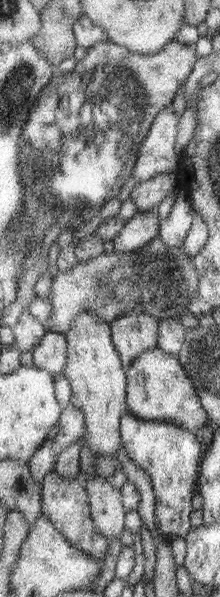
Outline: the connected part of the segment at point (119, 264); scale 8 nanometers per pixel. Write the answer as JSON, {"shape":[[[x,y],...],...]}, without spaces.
{"shape":[[[157,237],[145,248],[133,252],[105,253],[61,271],[54,278],[51,296],[47,298],[51,305],[47,326],[52,331],[66,334],[76,317],[85,310],[99,314],[109,323],[132,309],[143,310],[143,313],[150,313],[159,319],[179,319],[188,312],[199,287],[200,276],[191,253],[184,248],[170,250],[167,243]]]}

